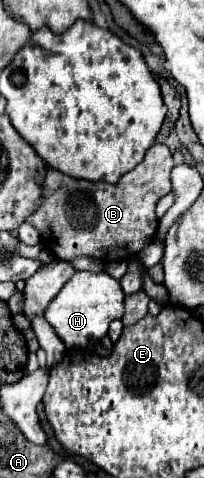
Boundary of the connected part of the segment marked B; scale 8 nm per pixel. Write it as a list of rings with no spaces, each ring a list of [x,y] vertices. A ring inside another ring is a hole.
[[[153,144],[143,162],[127,172],[117,184],[79,180],[79,194],[75,178],[51,168],[45,176],[43,204],[27,218],[27,222],[39,228],[43,248],[47,248],[57,260],[71,262],[79,256],[91,256],[111,262],[131,258],[155,240],[155,206],[171,192],[171,168],[173,156],[169,148],[165,144]]]

